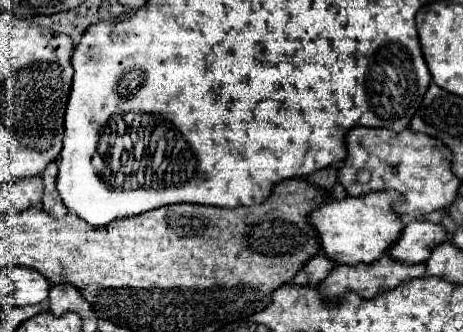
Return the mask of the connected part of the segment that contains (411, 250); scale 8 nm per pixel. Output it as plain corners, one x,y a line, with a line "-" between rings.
411,222
403,228
397,242
385,254
407,266
413,266
425,262
431,250
445,240
447,232
443,230
443,226
431,222

